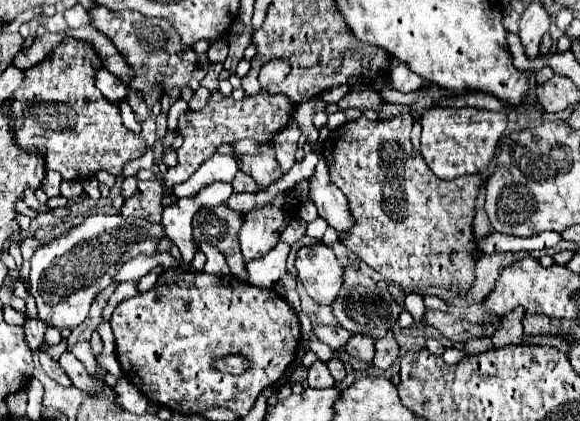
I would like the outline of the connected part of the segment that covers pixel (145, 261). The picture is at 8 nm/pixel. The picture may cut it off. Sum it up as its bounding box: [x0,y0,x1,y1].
[113,254,164,283]

